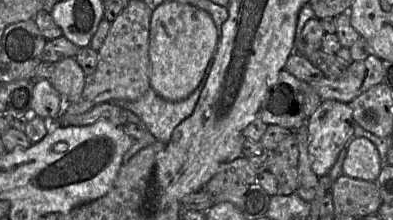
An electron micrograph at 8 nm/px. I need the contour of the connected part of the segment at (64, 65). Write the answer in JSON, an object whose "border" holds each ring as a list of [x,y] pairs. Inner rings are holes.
{"border":[[[69,57],[55,63],[54,74],[49,81],[64,103],[71,103],[81,97],[86,76],[76,59]]]}

